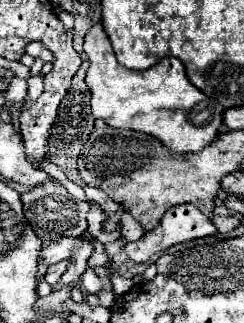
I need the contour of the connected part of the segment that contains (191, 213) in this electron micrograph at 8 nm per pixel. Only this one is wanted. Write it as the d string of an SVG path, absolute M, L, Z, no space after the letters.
M180 204L164 214L156 230L146 232L138 242L128 242L124 246L130 260L142 264L148 262L152 254L192 238L204 238L216 234L216 226L206 218L194 204Z

